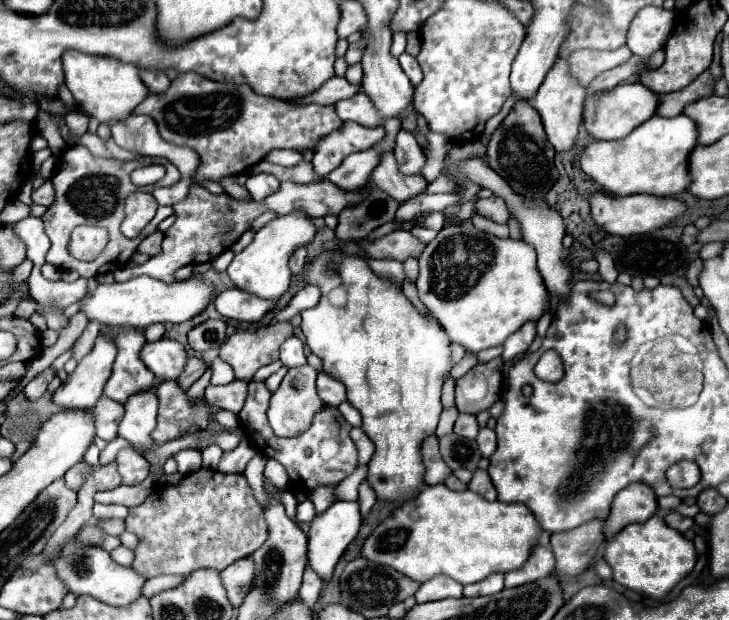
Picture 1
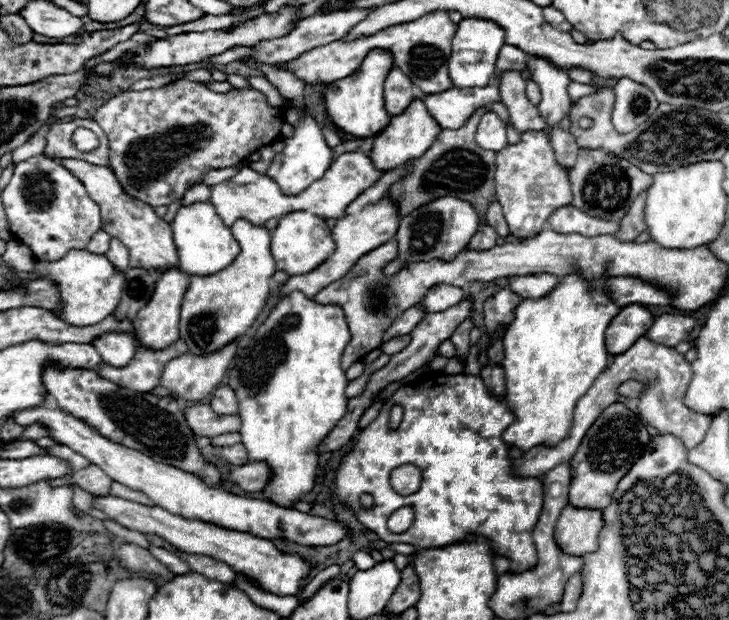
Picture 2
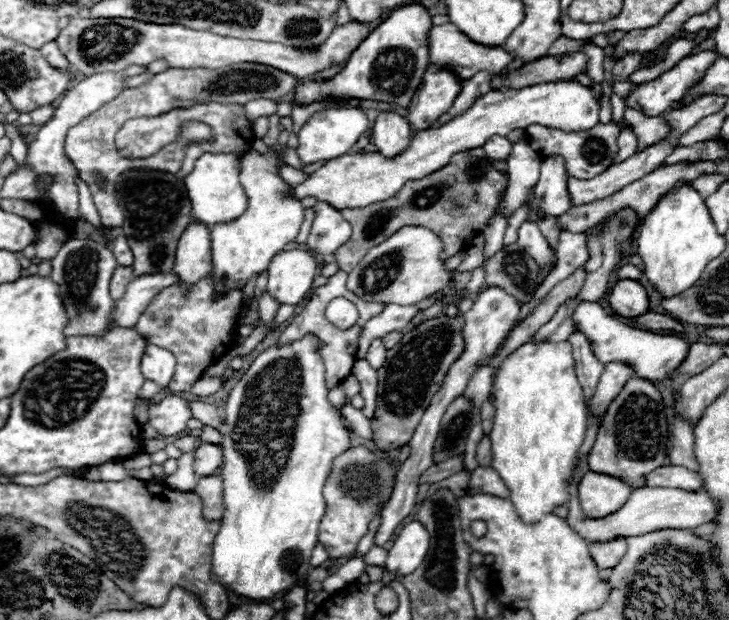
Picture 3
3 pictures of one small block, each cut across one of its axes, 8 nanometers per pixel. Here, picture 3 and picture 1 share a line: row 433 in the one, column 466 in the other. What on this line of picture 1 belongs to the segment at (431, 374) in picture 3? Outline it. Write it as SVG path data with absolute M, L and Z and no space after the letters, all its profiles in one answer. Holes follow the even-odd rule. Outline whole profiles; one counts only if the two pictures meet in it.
M490 360L468 370L468 376L462 376L456 382L456 408L458 412L478 414L490 410L490 406L500 400L502 392L502 366L504 362ZM478 374L478 376L476 376Z

